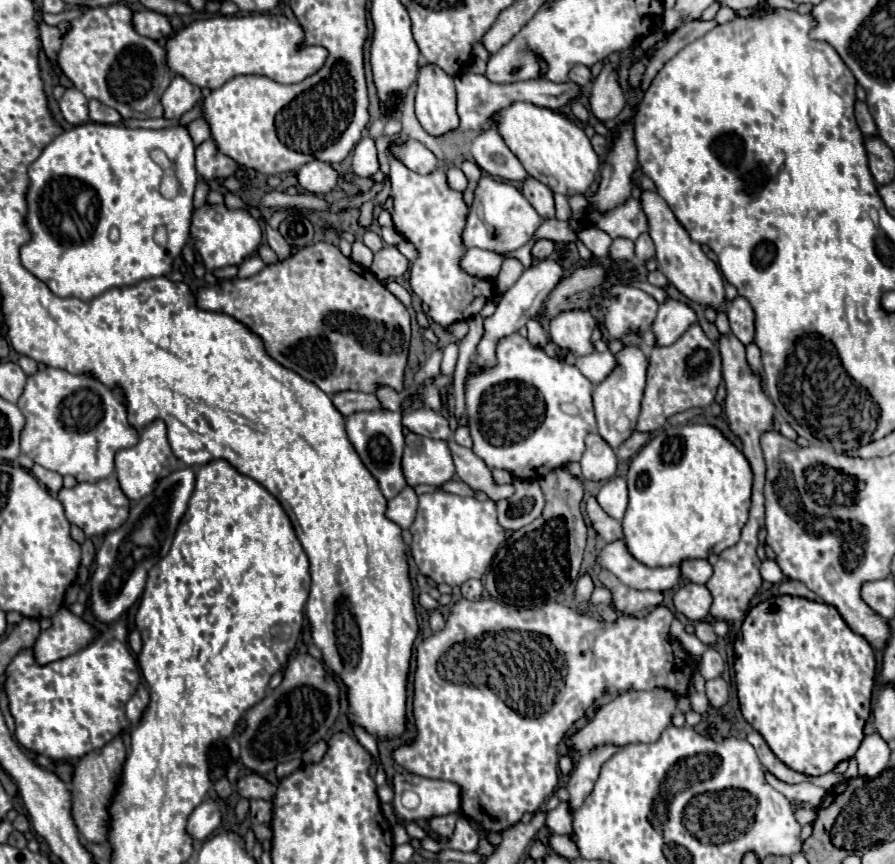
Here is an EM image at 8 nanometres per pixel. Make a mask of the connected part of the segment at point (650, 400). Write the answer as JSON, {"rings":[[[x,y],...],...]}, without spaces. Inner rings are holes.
{"rings":[[[692,324],[684,336],[670,346],[656,346],[648,354],[648,382],[644,390],[642,410],[636,422],[638,432],[654,434],[670,416],[688,408],[706,408],[714,402],[716,388],[722,382],[718,346],[704,334],[700,324]],[[712,366],[712,374],[710,374]]]}

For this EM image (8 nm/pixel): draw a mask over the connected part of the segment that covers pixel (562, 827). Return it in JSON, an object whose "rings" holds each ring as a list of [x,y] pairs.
{"rings":[[[560,802],[558,808],[546,812],[546,828],[554,834],[570,834],[572,832],[572,812],[566,802]]]}

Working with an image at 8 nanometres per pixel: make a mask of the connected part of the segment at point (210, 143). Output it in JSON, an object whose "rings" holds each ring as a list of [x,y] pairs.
{"rings":[[[206,140],[204,144],[195,149],[195,167],[197,173],[212,180],[212,178],[226,178],[226,176],[236,176],[236,162],[224,154],[218,152],[214,140]]]}

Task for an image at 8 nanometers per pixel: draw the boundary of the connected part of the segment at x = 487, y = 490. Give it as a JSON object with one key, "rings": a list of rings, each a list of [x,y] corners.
{"rings":[[[450,440],[448,444],[450,444],[452,456],[454,456],[458,478],[462,482],[466,482],[472,490],[482,490],[494,502],[506,500],[514,494],[512,484],[496,484],[494,482],[494,478],[490,474],[490,468],[472,450],[458,446],[454,440]]]}

